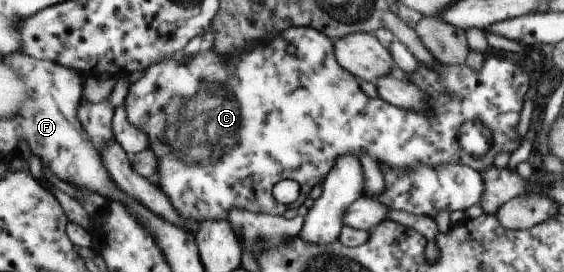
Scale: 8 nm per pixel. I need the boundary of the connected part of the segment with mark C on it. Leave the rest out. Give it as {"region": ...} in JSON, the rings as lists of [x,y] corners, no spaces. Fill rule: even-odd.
{"region":[[[288,26],[279,34],[272,32],[271,37],[268,40],[253,42],[249,44],[247,48],[243,50],[233,50],[231,54],[223,54],[219,56],[213,48],[209,48],[205,51],[199,52],[197,56],[189,58],[189,60],[183,60],[182,62],[177,62],[174,56],[169,56],[169,58],[163,58],[155,64],[151,64],[149,67],[145,68],[142,72],[141,77],[136,80],[133,84],[129,86],[129,94],[126,95],[123,103],[123,110],[127,122],[135,128],[139,128],[141,132],[147,134],[147,144],[148,148],[153,152],[153,156],[157,158],[157,170],[155,170],[155,181],[159,192],[165,194],[165,198],[169,200],[169,204],[175,208],[175,212],[183,214],[183,222],[187,220],[185,224],[185,230],[190,233],[195,234],[199,224],[205,220],[226,220],[227,214],[231,212],[231,208],[235,210],[246,210],[252,212],[253,214],[267,214],[267,216],[281,216],[285,210],[288,208],[299,208],[303,201],[309,196],[309,191],[313,186],[323,182],[323,179],[326,178],[326,175],[329,174],[331,168],[334,166],[334,163],[337,162],[339,156],[343,154],[353,154],[353,156],[359,157],[360,154],[367,154],[371,158],[376,159],[381,164],[387,164],[389,168],[399,168],[399,170],[407,170],[407,168],[413,168],[415,164],[423,162],[427,166],[441,166],[441,164],[449,163],[461,163],[469,168],[473,168],[478,173],[485,168],[493,165],[493,158],[501,152],[505,154],[511,154],[519,143],[521,138],[517,136],[515,132],[515,126],[517,122],[521,119],[519,118],[519,112],[521,112],[521,102],[523,102],[523,96],[529,88],[529,75],[528,72],[525,72],[517,60],[513,58],[507,58],[507,56],[501,56],[501,54],[485,54],[483,59],[483,64],[479,70],[471,70],[467,68],[467,65],[463,66],[443,66],[440,62],[435,61],[433,66],[425,66],[425,64],[417,63],[417,70],[407,77],[407,80],[411,84],[415,84],[419,90],[427,92],[429,96],[429,110],[425,112],[415,112],[415,110],[403,110],[403,108],[395,108],[395,105],[387,104],[384,100],[380,98],[369,98],[365,96],[361,90],[359,90],[359,79],[356,79],[354,76],[351,76],[350,72],[343,70],[339,66],[338,61],[335,60],[333,56],[333,40],[327,37],[323,32],[317,32],[314,28],[301,27],[301,26]],[[287,46],[293,46],[292,54],[287,52]],[[462,122],[479,122],[481,126],[486,126],[491,132],[491,148],[479,156],[479,158],[473,158],[469,154],[465,154],[457,142],[457,130],[461,126]],[[285,178],[295,180],[299,185],[299,193],[297,199],[288,205],[279,205],[271,196],[271,188],[275,186],[276,182],[283,180]]]}

